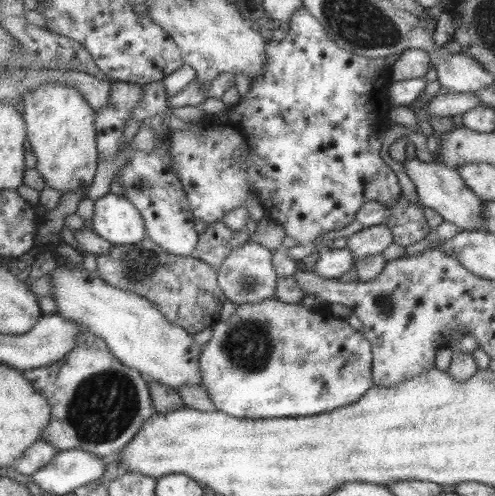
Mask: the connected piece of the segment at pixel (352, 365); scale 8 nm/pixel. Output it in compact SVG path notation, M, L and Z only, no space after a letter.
M265 299L255 304L243 303L236 305L234 311L225 317L225 320L217 319L211 326L209 340L202 346L198 354L198 371L200 372L200 385L203 386L207 396L212 400L215 410L224 412L235 418L285 418L285 416L311 416L331 412L336 408L354 403L361 398L361 395L373 385L371 382L371 361L372 354L370 344L361 336L360 331L349 327L345 319L331 316L320 316L315 310L305 308L300 302L289 304L279 300Z

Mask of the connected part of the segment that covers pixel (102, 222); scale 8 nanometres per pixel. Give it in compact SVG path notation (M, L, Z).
M107 193L93 201L91 230L114 244L135 244L146 236L139 212L125 197Z

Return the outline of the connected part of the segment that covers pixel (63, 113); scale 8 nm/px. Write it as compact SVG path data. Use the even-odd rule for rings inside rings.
M42 82L23 98L23 121L26 139L35 155L35 170L44 184L63 192L78 192L88 188L94 179L98 156L93 118L95 113L83 97L66 84Z

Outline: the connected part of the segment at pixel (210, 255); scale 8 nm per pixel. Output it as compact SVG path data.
M218 220L213 224L207 224L205 230L198 235L191 257L201 260L217 271L227 254L249 238L246 229L229 230Z

